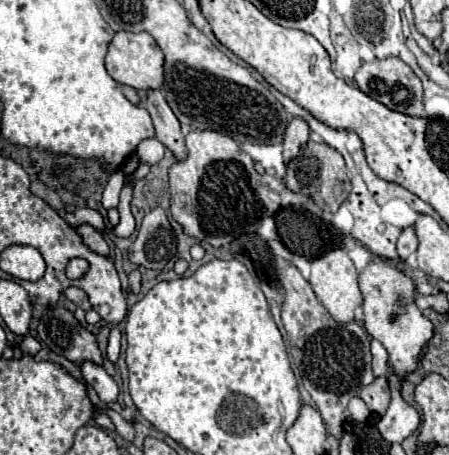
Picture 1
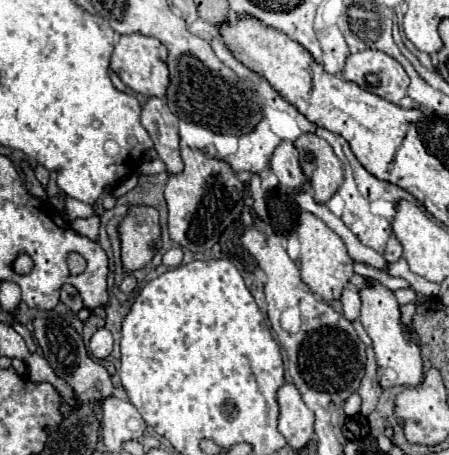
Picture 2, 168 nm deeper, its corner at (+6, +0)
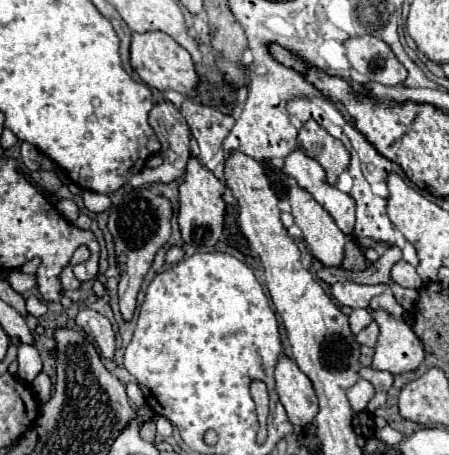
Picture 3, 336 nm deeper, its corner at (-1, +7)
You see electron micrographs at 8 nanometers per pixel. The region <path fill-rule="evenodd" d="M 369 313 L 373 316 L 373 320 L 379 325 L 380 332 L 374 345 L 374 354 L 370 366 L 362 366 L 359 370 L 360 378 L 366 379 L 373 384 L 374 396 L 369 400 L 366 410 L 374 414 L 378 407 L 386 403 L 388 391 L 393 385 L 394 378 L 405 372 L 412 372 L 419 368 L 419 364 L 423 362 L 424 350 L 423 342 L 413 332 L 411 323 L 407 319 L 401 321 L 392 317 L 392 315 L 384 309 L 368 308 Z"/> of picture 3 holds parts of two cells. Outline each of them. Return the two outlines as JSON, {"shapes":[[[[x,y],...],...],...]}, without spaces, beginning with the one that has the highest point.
{"shapes":[[[[368,308],[380,332],[374,345],[371,369],[387,371],[393,376],[412,372],[423,362],[423,342],[413,332],[407,319],[401,321],[392,317],[384,309]]],[[[362,366],[359,370],[359,375],[360,378],[366,379],[373,384],[375,393],[372,399],[369,400],[366,410],[374,414],[378,407],[386,403],[388,391],[390,391],[393,385],[395,376],[387,371],[371,369],[371,366]]]]}

